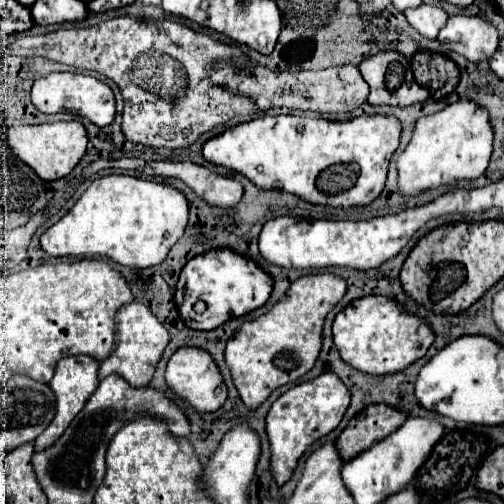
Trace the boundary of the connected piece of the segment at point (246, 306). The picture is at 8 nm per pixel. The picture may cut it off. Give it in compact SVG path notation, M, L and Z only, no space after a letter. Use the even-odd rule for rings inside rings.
M208 251L204 255L198 255L190 259L178 279L178 289L174 293L176 307L190 329L198 331L210 331L220 325L224 325L232 317L242 317L258 307L262 307L272 291L272 279L256 267L250 259L244 259L242 255L236 255L232 251ZM204 301L206 311L196 313L194 303Z

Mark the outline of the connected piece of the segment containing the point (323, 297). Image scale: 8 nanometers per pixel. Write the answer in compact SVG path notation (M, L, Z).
M332 273L306 275L306 277L300 277L298 281L294 281L290 285L290 291L268 313L260 315L254 321L244 323L238 329L238 333L228 341L224 357L226 357L226 365L230 369L232 381L234 381L236 389L238 389L238 395L240 395L242 403L248 409L260 407L270 397L270 393L274 389L300 379L304 373L308 373L314 367L314 363L318 359L318 353L320 353L320 347L322 347L322 325L324 325L324 319L326 319L328 311L344 295L346 295L346 281L342 277L332 275Z

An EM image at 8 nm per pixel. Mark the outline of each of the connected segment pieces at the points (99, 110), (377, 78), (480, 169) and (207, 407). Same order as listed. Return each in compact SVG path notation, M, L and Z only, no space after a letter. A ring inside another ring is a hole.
M50 73L46 77L36 79L32 87L32 103L42 113L72 111L80 117L90 119L96 127L110 125L116 115L116 103L114 103L112 89L106 83L98 81L96 77L88 77L82 73Z
M386 51L380 55L374 55L370 59L366 59L364 63L360 63L360 73L364 77L364 81L370 85L370 95L368 95L368 103L370 105L394 105L394 107L408 107L408 105L416 105L416 103L426 103L428 101L428 91L424 91L424 87L420 87L414 81L412 69L410 69L410 61L394 51Z
M458 101L444 111L418 119L414 135L396 161L398 193L416 197L424 191L438 189L456 181L474 181L484 175L492 155L492 127L486 111L480 111L472 101Z
M182 347L178 349L168 365L166 365L166 385L178 395L182 397L190 407L194 407L198 413L214 413L218 411L224 401L226 401L226 385L218 373L218 367L216 363L212 361L210 353L202 351L202 349L196 349L196 347Z

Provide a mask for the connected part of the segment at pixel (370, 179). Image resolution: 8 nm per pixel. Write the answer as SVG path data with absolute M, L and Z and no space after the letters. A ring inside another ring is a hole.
M276 115L258 117L226 129L204 145L204 159L228 171L242 173L260 189L280 189L314 205L370 205L384 189L388 161L400 143L400 123L374 115L350 121Z

